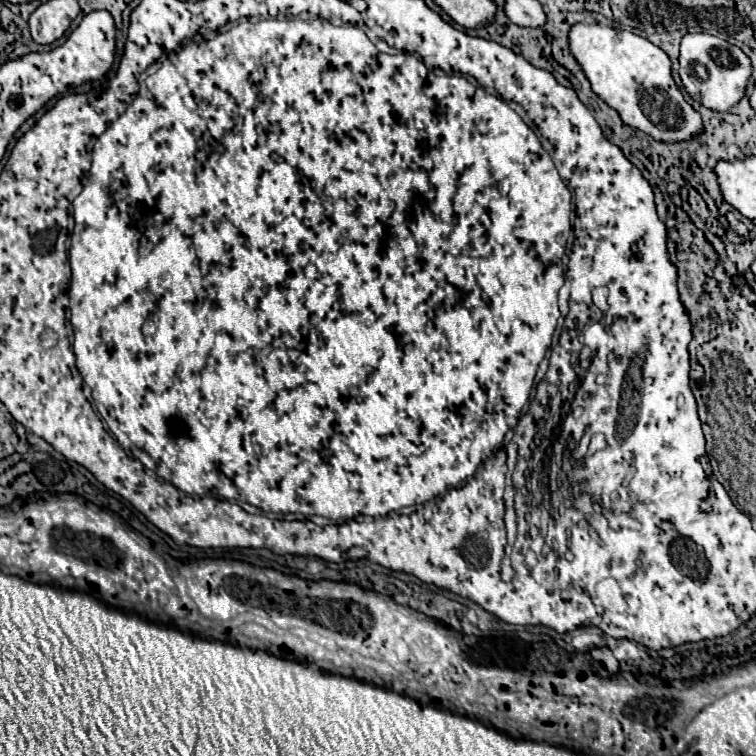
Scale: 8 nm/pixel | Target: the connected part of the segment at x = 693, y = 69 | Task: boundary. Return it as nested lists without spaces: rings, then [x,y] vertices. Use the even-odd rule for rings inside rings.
[[[711,34],[683,36],[679,64],[681,64],[679,76],[683,80],[685,90],[691,94],[691,98],[699,100],[705,108],[711,108],[717,112],[727,112],[745,96],[745,88],[753,72],[751,60],[741,48]]]

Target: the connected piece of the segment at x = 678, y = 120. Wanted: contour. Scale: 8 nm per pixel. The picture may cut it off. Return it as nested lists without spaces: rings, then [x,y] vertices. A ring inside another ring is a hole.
[[[579,22],[571,28],[569,40],[571,40],[571,54],[581,64],[587,80],[591,82],[593,92],[599,98],[603,98],[611,108],[615,108],[627,126],[637,128],[659,142],[673,142],[673,144],[693,140],[695,136],[703,134],[701,114],[685,102],[681,90],[677,88],[677,84],[671,76],[671,60],[661,48],[657,48],[649,40],[635,36],[631,32],[615,30],[615,28],[607,28],[607,26],[599,26],[599,24],[583,24],[583,22]]]

